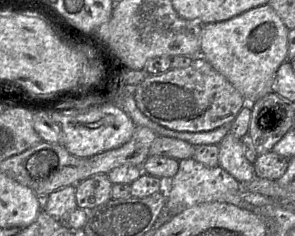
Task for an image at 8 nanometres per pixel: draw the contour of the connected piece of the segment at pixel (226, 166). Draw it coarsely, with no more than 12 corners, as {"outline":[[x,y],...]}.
{"outline":[[227,133],[219,147],[219,166],[239,182],[255,176],[242,140]]}

